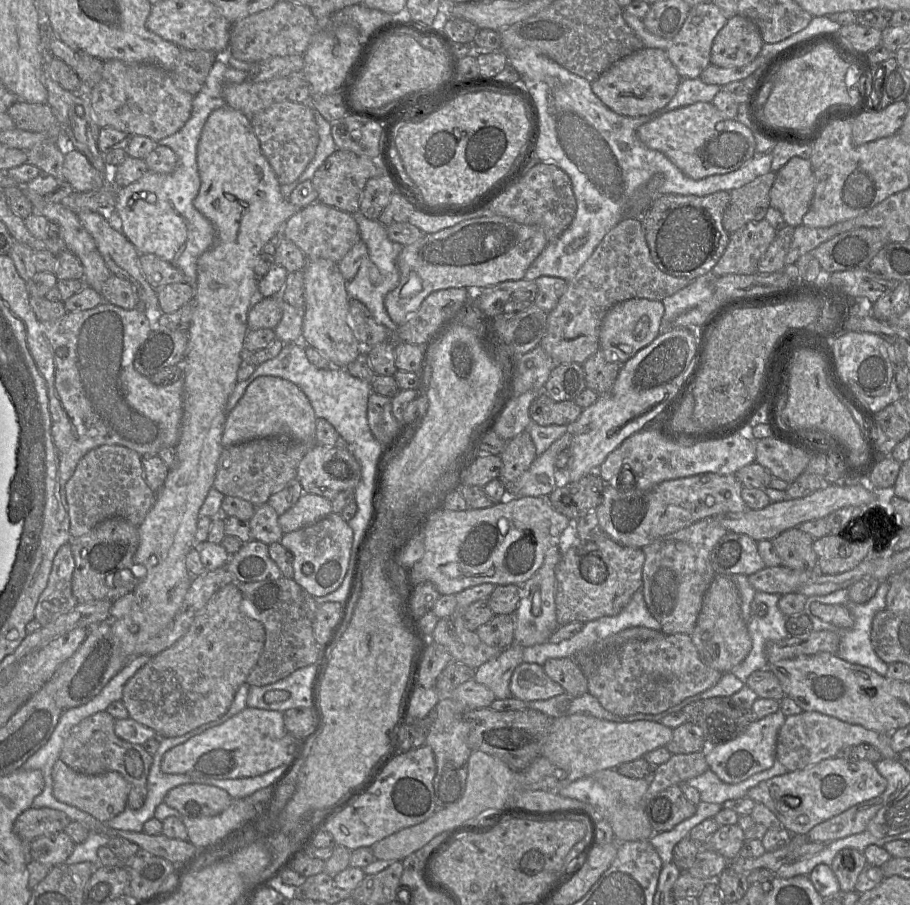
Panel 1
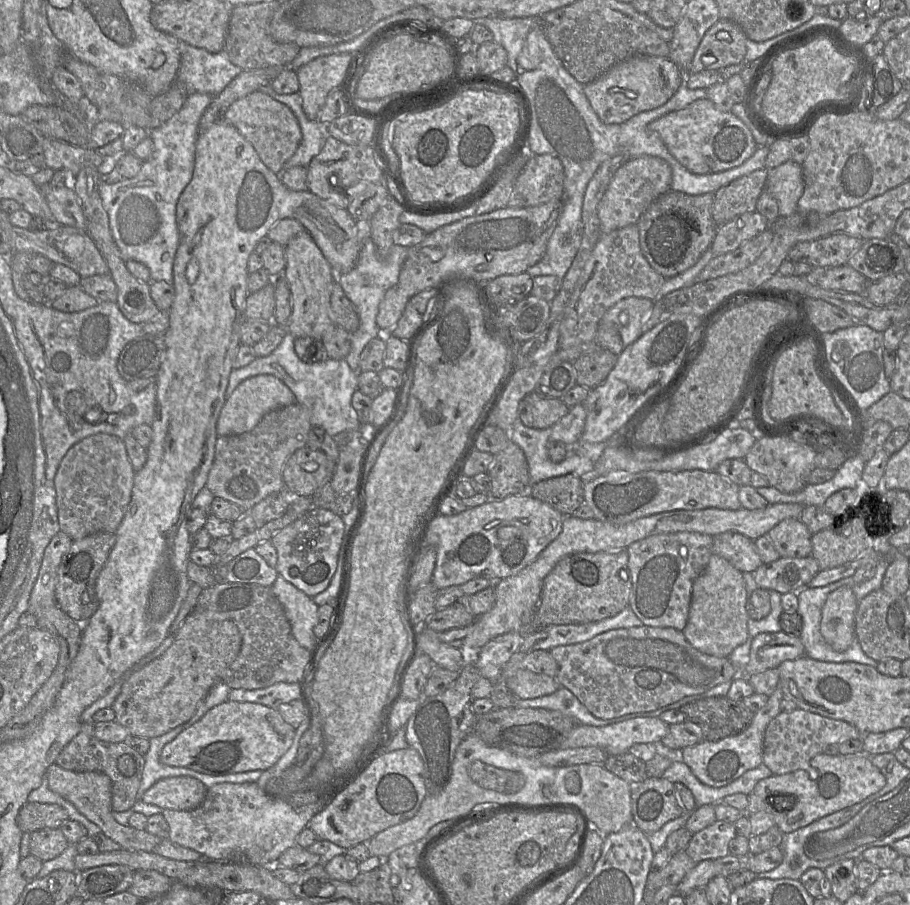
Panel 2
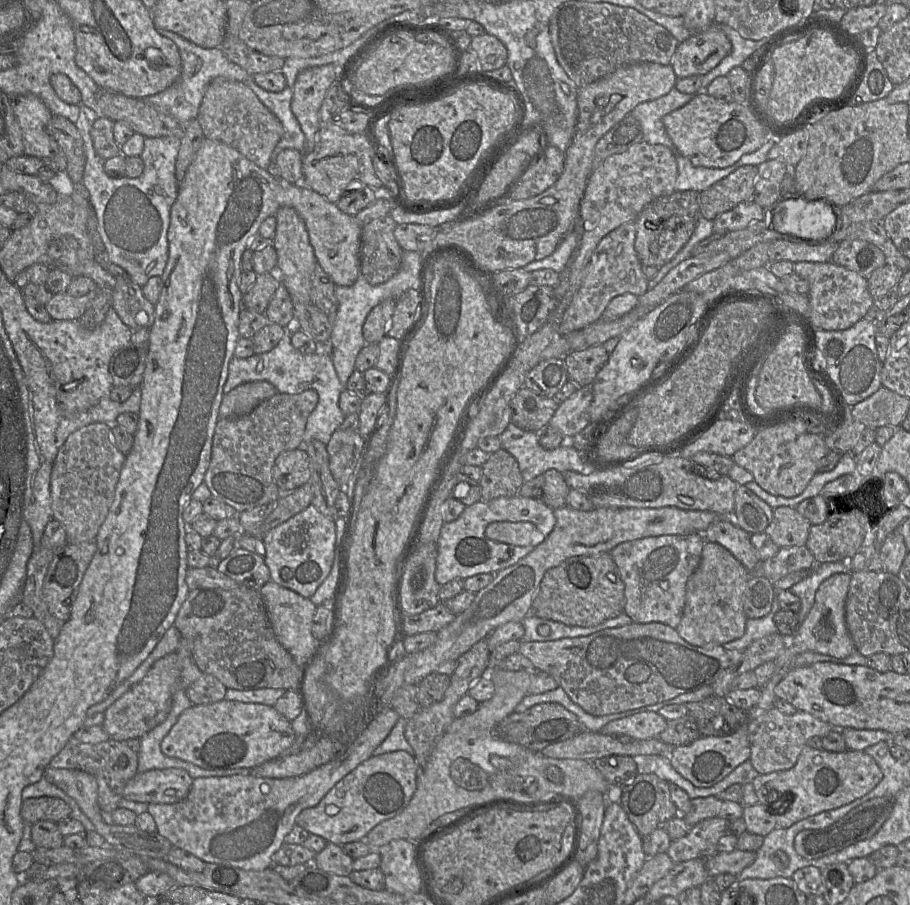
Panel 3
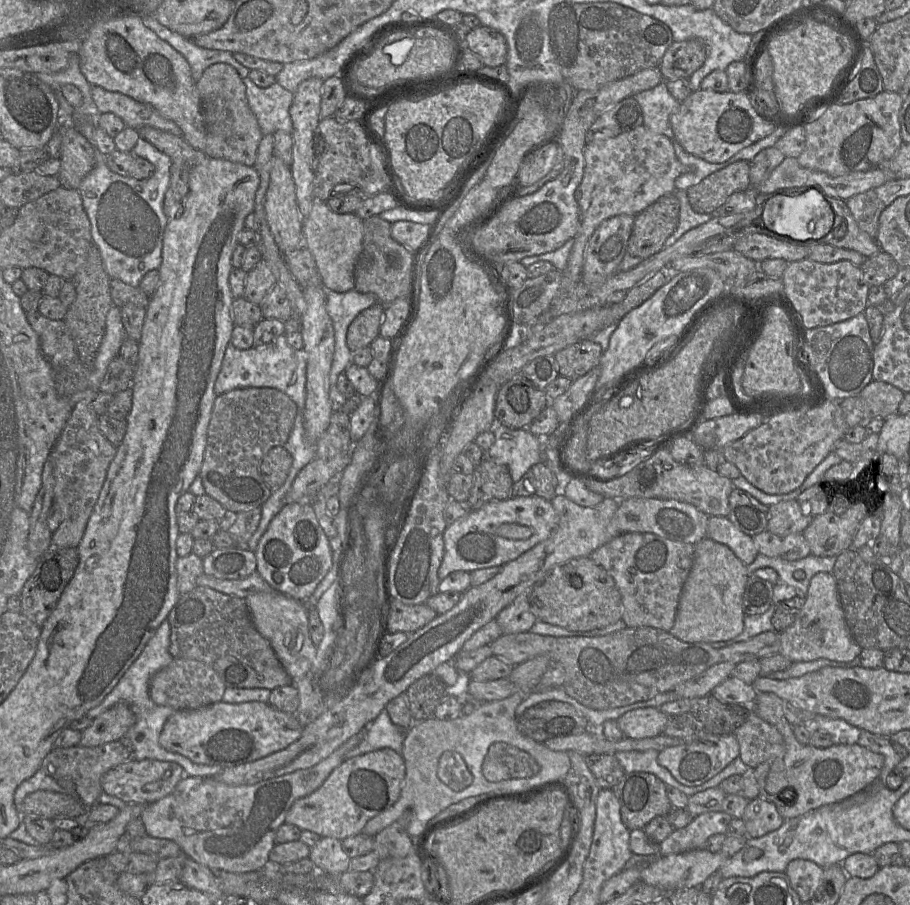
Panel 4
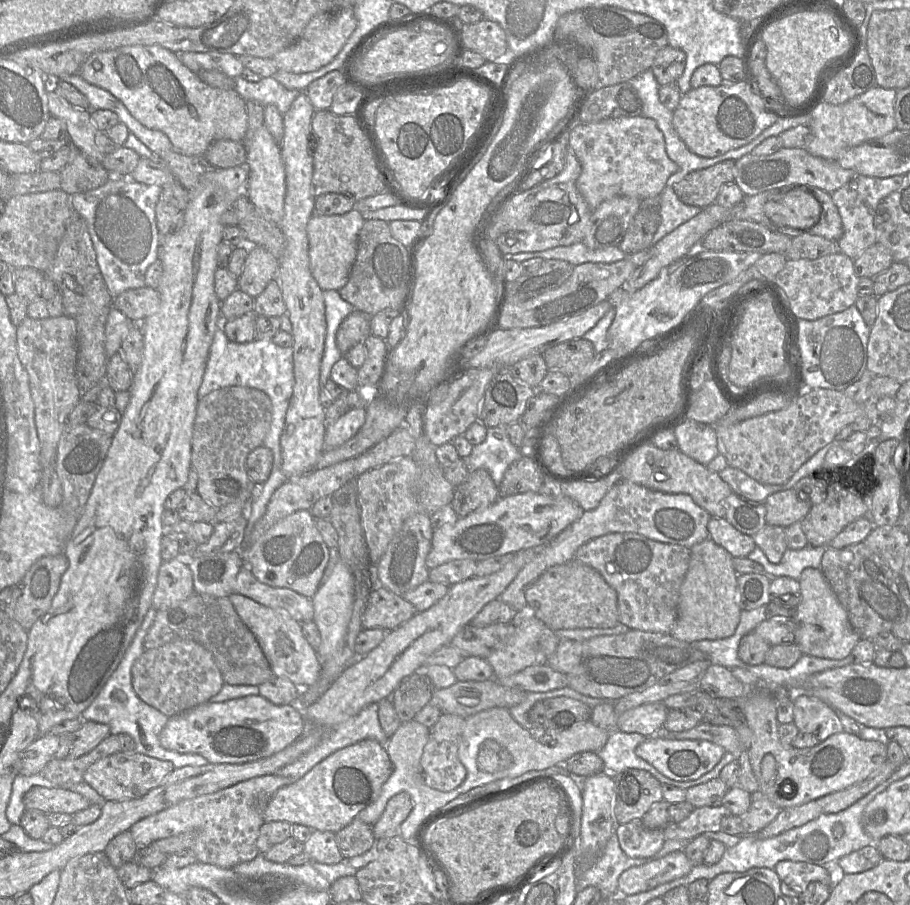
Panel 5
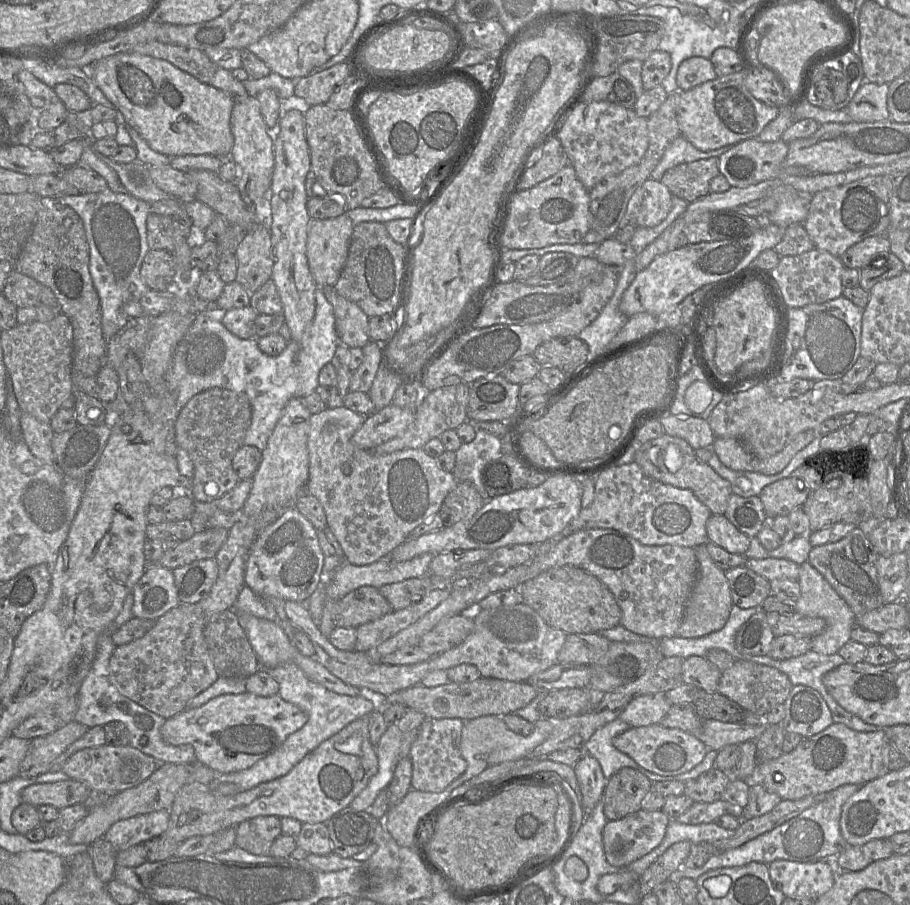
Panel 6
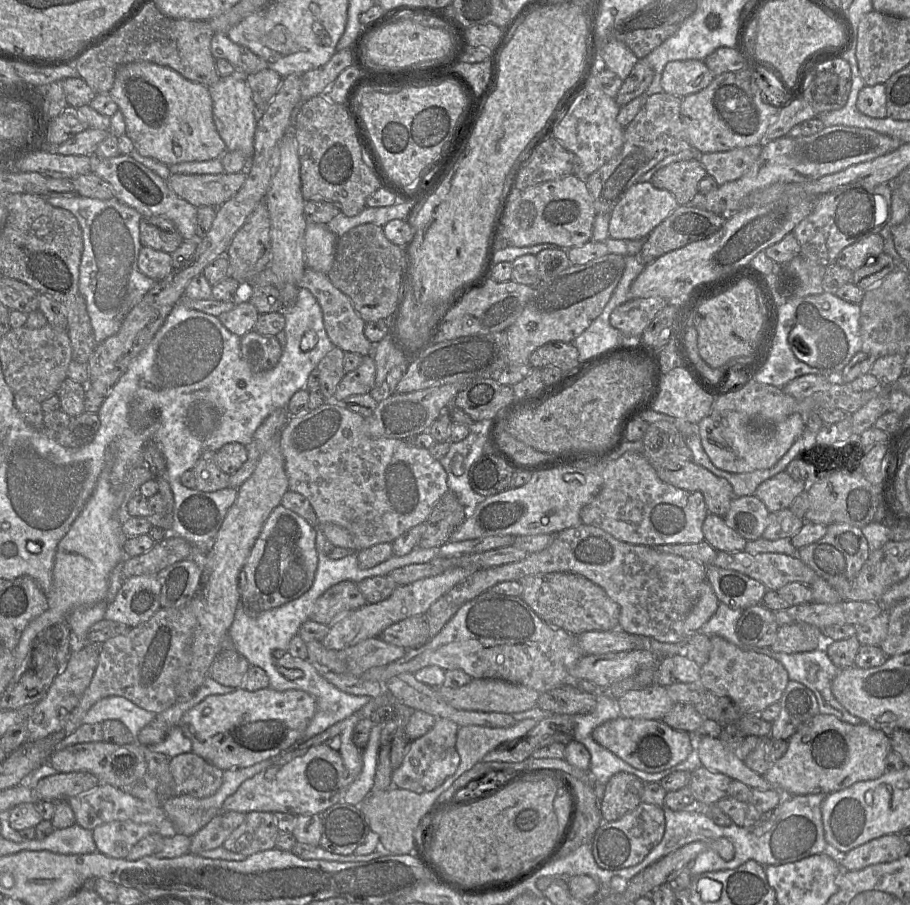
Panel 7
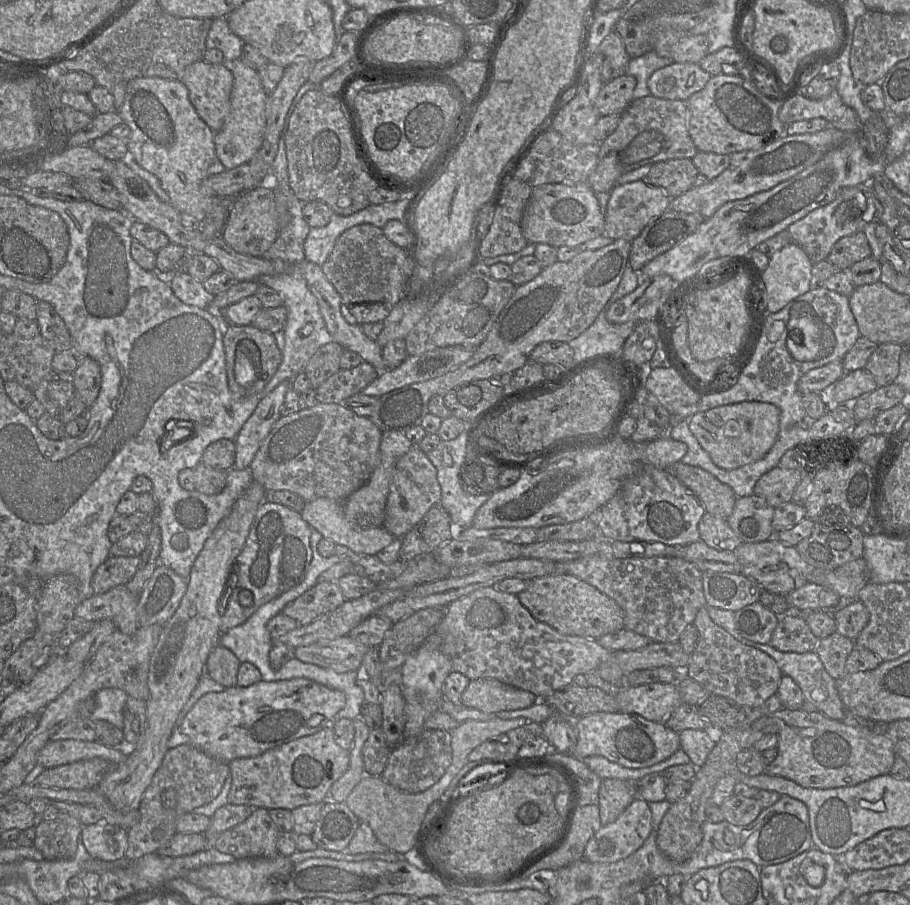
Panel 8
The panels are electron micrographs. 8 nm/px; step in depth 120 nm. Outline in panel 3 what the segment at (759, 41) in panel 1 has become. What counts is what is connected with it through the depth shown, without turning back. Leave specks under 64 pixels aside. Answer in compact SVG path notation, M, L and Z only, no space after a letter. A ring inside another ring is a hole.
M712 24L706 30L693 33L680 42L671 60L678 79L705 75L729 55L732 44L726 34Z

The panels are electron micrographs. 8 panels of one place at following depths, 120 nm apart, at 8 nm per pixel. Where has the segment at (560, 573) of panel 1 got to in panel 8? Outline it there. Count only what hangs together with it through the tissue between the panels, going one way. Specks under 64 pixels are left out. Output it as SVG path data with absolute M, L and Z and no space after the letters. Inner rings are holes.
M553 574L536 578L527 582L526 588L516 596L536 620L549 625L563 635L597 640L624 628L624 614L620 606L594 586L570 574Z

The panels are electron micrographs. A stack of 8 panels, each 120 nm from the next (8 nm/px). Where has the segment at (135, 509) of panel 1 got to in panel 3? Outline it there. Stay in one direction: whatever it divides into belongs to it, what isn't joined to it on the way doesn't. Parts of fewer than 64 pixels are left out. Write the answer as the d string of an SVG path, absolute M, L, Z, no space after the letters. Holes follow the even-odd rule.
M92 423L69 435L51 473L52 518L62 524L67 543L95 540L113 502L124 462L125 455L115 446L107 423Z

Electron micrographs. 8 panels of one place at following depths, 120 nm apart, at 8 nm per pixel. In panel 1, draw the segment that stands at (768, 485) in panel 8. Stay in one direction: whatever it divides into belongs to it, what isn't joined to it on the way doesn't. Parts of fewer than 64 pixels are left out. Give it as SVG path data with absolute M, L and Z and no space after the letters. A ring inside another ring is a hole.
M795 527L776 536L772 543L782 566L793 570L816 572L818 563L813 541L809 534Z

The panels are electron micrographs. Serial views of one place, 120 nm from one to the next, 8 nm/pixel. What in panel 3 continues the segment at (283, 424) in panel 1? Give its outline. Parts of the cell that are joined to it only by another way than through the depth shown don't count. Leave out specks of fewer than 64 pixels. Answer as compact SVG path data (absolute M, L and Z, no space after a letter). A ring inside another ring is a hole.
M267 381L243 383L223 395L219 416L230 418L246 415L277 393L277 389Z

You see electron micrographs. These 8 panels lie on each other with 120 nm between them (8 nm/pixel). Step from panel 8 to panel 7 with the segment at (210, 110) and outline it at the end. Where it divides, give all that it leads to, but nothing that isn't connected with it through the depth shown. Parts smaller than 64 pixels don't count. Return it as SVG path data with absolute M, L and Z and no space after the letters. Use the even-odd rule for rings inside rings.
M240 69L235 70L229 76L220 77L219 81L208 89L213 104L213 121L227 150L240 152L250 161L254 154L254 136L259 114L245 76L248 75L243 74Z

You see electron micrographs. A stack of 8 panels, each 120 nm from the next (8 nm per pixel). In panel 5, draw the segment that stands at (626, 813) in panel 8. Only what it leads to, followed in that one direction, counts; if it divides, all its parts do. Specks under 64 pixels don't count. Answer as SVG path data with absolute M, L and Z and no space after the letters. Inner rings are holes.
M642 819L632 820L619 824L615 830L619 845L623 852L630 858L648 858L656 854L663 846L664 830L649 829L643 825Z

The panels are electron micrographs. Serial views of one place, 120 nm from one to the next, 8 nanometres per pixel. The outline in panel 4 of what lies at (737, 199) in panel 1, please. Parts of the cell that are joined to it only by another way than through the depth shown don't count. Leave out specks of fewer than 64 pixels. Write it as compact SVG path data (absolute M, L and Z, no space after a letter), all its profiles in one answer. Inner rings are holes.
M742 160L710 174L686 193L696 213L713 214L733 193L750 189L750 164Z

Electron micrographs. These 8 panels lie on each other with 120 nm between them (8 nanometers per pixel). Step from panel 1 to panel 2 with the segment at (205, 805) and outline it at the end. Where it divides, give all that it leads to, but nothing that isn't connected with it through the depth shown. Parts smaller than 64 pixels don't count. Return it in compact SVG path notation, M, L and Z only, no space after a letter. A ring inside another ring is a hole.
M175 776L157 781L142 795L140 800L162 809L193 810L203 803L207 789L195 778Z

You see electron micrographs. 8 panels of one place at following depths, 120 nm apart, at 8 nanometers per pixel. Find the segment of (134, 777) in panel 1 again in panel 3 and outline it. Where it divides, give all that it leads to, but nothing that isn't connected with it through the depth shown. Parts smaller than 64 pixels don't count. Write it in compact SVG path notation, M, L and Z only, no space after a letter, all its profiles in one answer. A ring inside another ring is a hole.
M71 737L63 749L49 762L50 768L80 770L93 775L98 784L98 805L106 814L119 808L126 784L138 773L138 754L125 742L109 739L87 744Z

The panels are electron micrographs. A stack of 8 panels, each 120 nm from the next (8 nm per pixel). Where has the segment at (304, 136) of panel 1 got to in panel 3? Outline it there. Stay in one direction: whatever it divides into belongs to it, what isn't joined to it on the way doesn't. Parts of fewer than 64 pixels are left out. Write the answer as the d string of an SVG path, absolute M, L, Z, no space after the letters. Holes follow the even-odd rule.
M222 77L213 79L207 86L196 120L201 126L204 138L236 149L265 170L273 160L273 151L284 135L279 119L246 84Z

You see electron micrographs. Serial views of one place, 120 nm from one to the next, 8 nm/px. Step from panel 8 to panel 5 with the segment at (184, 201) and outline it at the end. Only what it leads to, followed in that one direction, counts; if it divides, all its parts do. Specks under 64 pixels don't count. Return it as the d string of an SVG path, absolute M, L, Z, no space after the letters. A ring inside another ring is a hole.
M158 45L124 46L92 54L78 73L92 85L107 90L120 100L130 114L149 129L163 132L173 149L187 156L203 156L207 148L218 140L244 142L248 129L245 100L234 89L220 89L207 85L187 68L176 53Z

